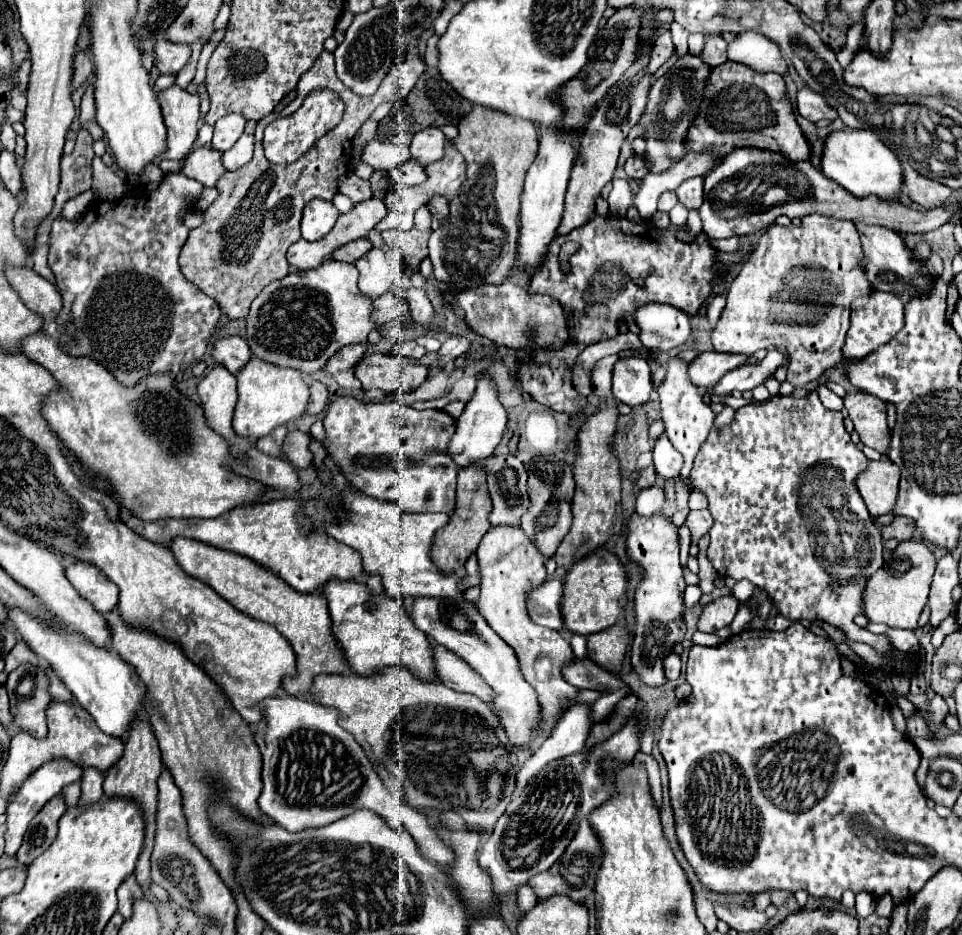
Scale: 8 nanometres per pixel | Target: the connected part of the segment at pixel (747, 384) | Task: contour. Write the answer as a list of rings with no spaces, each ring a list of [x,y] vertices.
[[[770,351],[762,363],[758,365],[750,365],[744,363],[742,367],[736,367],[732,371],[728,371],[718,383],[716,387],[710,391],[710,395],[716,397],[724,397],[730,395],[732,391],[748,391],[754,389],[756,385],[762,385],[770,375],[776,373],[776,369],[786,361],[786,355],[782,355],[780,351]]]

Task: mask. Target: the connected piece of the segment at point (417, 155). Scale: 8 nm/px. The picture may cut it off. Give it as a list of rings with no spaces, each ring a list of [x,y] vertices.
[[[428,127],[414,133],[412,143],[410,143],[410,159],[426,167],[442,159],[442,155],[444,155],[444,133],[440,129]]]

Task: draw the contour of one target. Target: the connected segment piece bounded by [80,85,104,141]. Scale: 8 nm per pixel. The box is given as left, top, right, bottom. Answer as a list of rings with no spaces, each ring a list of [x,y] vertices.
[[[90,85],[84,93],[84,97],[82,97],[82,103],[80,103],[80,125],[82,125],[82,129],[86,129],[92,135],[94,141],[100,141],[100,139],[104,139],[104,133],[98,127],[94,113],[96,113],[96,109],[94,109],[94,89]]]

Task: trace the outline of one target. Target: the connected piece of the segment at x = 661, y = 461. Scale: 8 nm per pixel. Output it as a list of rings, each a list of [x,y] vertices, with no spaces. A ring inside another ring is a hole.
[[[662,435],[654,445],[654,467],[658,477],[674,479],[680,475],[682,465],[684,465],[684,457],[672,447],[668,437]]]

